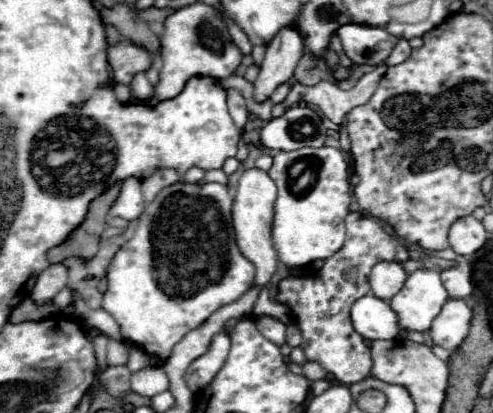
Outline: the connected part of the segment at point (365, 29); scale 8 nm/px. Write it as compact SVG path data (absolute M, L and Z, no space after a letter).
M347 23L337 29L337 35L343 43L343 51L347 57L361 65L379 65L383 63L391 49L397 45L397 37L387 33L383 27L373 27L373 25L355 25Z

